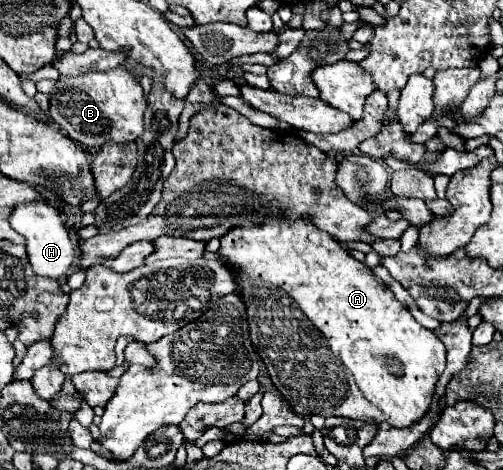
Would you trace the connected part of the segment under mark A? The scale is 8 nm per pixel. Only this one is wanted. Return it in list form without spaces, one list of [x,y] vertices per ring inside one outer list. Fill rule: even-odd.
[[[264,215],[262,223],[240,225],[236,229],[230,229],[220,239],[220,249],[216,251],[216,257],[226,261],[230,265],[232,273],[236,275],[236,285],[238,285],[236,291],[242,295],[242,301],[246,305],[246,319],[250,323],[256,323],[256,329],[258,329],[258,335],[250,335],[250,339],[252,339],[254,347],[258,349],[258,355],[262,357],[272,383],[276,385],[280,395],[292,405],[292,409],[298,415],[318,413],[324,417],[342,415],[342,417],[360,419],[360,421],[374,421],[374,423],[390,421],[390,425],[394,425],[394,427],[408,427],[408,425],[414,425],[416,421],[420,421],[424,417],[424,413],[430,407],[432,395],[434,395],[434,385],[446,367],[446,349],[444,349],[442,341],[434,335],[434,331],[422,327],[410,315],[410,311],[394,299],[390,289],[380,279],[376,279],[376,275],[372,273],[370,267],[356,261],[332,235],[316,229],[312,225],[312,217],[300,217],[300,219],[290,221],[286,217]]]

